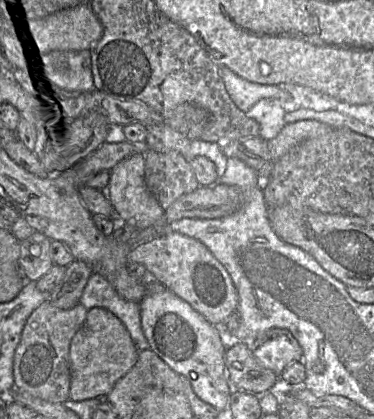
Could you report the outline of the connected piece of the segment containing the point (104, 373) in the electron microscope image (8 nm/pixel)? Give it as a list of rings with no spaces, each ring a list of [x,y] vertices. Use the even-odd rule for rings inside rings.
[[[93,307],[89,309],[84,324],[73,336],[70,343],[70,400],[83,401],[92,398],[105,399],[116,382],[135,366],[138,351],[127,329],[112,312],[102,307]]]

